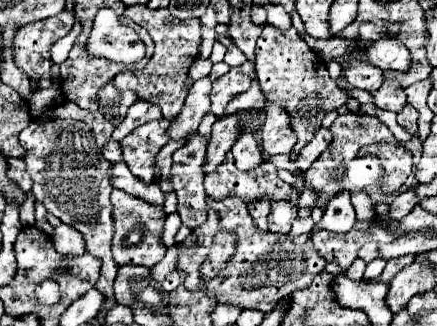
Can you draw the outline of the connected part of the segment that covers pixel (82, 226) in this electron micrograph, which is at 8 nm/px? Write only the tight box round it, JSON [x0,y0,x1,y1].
[19,101,117,309]

